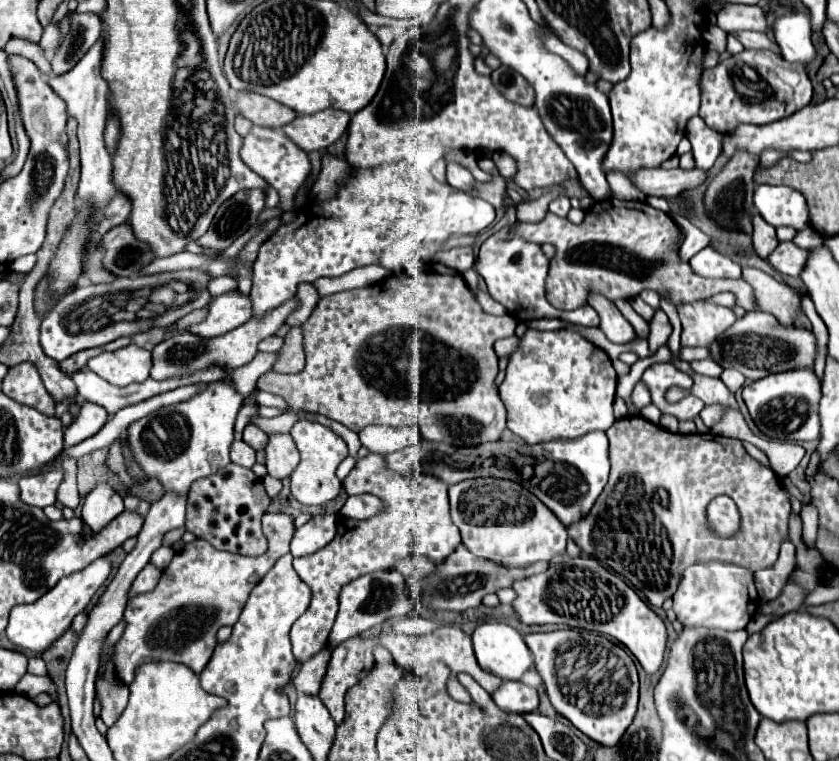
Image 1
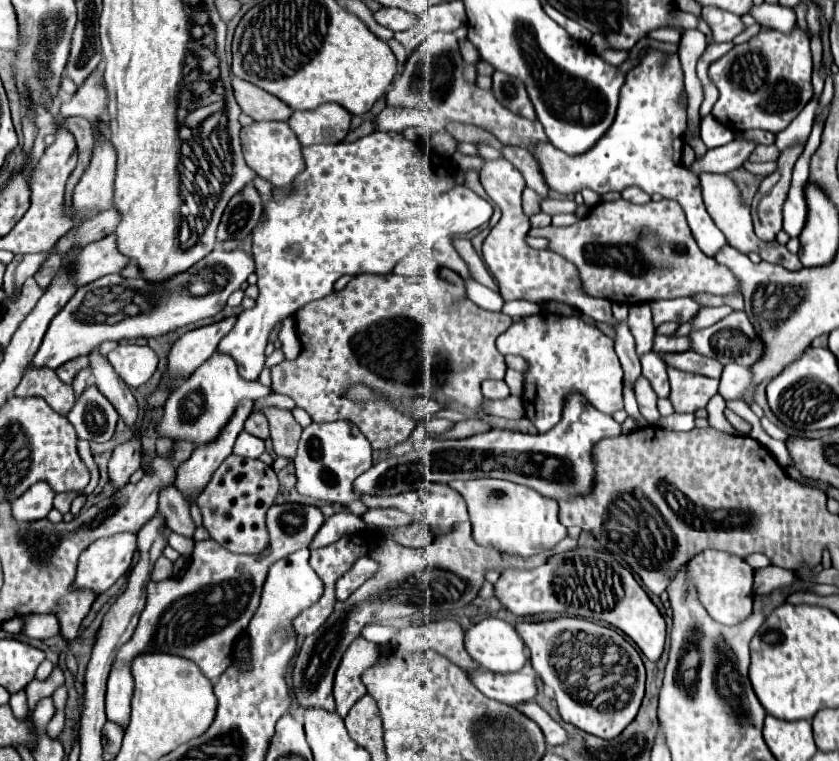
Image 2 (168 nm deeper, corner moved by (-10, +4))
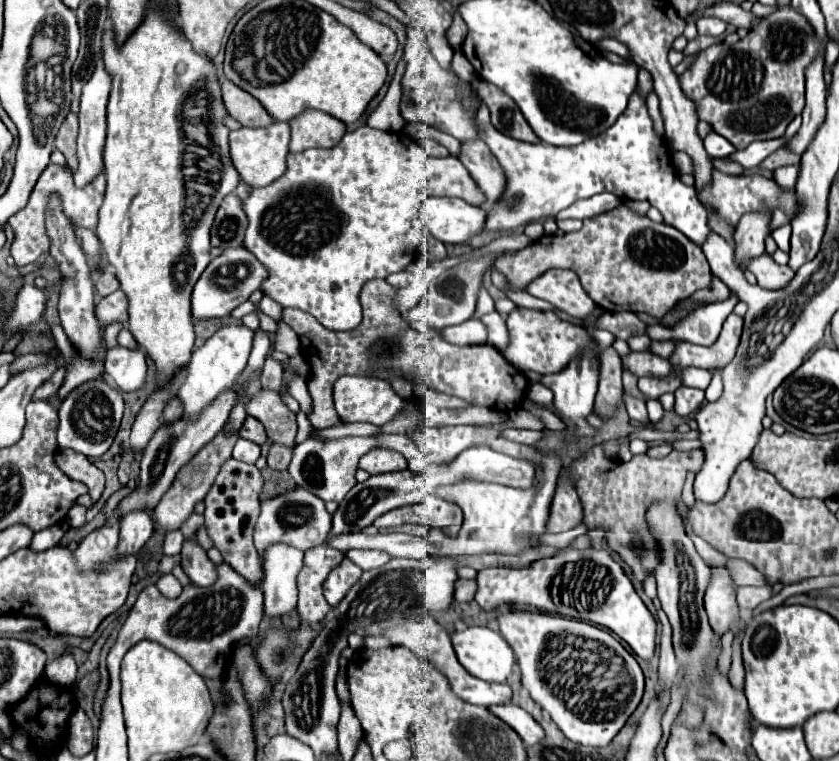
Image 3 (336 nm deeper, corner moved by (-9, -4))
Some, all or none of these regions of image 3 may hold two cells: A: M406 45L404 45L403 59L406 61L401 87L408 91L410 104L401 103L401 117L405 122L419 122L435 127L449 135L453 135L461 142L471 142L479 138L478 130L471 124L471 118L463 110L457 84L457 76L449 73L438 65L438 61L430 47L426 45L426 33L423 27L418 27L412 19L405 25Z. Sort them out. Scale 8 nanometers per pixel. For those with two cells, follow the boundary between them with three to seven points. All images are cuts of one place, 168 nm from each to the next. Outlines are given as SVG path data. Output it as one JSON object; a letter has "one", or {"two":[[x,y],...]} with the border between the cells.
{"A":"one"}

